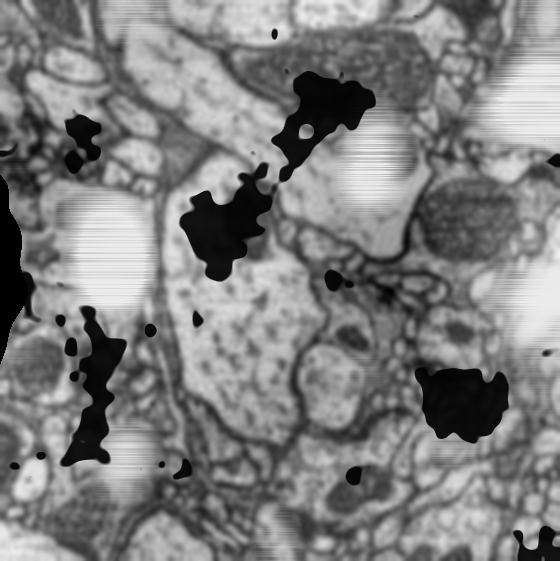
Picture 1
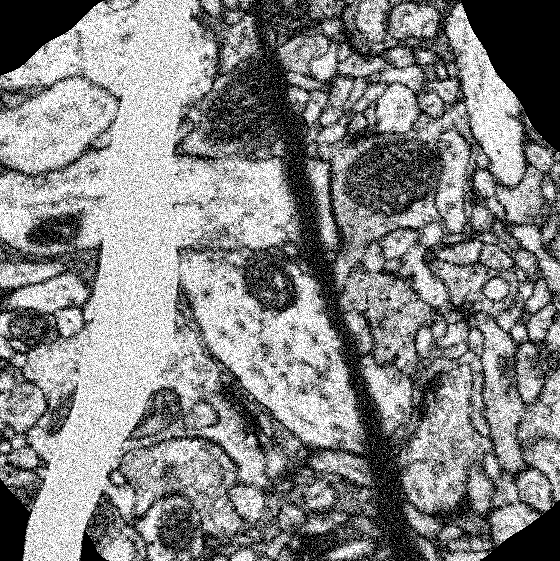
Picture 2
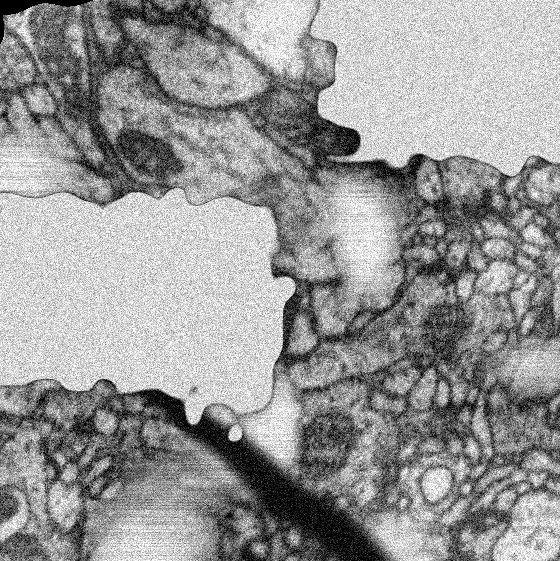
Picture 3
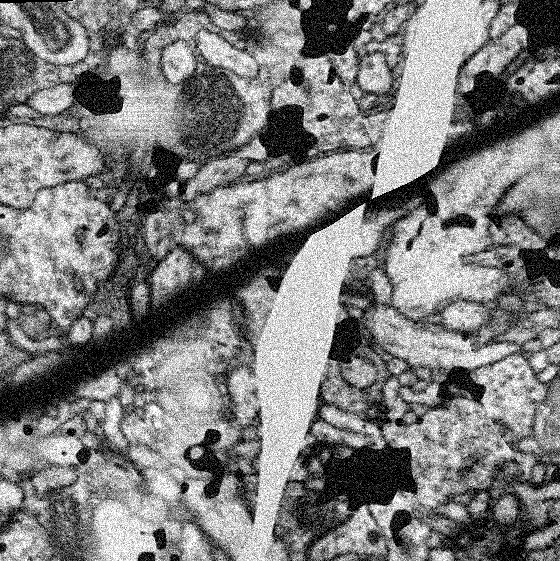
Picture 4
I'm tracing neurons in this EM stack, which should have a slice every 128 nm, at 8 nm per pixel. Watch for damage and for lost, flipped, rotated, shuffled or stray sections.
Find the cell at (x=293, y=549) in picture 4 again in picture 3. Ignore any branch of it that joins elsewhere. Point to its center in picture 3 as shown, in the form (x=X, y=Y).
(x=516, y=431)

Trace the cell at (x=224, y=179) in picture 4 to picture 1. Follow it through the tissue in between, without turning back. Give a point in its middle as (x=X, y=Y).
(x=223, y=449)

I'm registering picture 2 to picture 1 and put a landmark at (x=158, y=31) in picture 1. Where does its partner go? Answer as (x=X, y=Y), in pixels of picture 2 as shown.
(x=22, y=180)

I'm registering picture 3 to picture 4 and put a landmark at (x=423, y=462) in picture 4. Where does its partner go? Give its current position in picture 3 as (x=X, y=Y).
(x=489, y=252)

